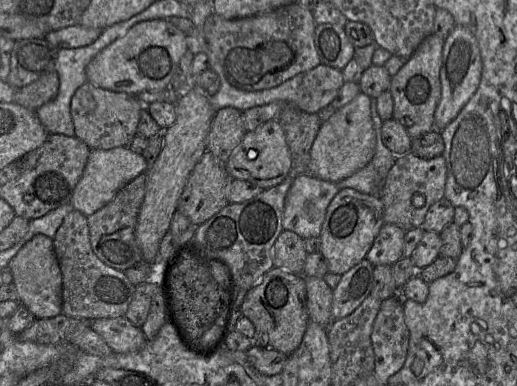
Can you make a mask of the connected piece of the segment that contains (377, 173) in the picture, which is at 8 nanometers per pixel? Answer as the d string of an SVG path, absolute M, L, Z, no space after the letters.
M376 98L371 99L371 119L376 136L375 152L370 162L353 175L339 182L339 190L351 188L364 194L377 195L383 186L385 178L393 165L396 156L384 145L382 141L382 124L377 108Z

